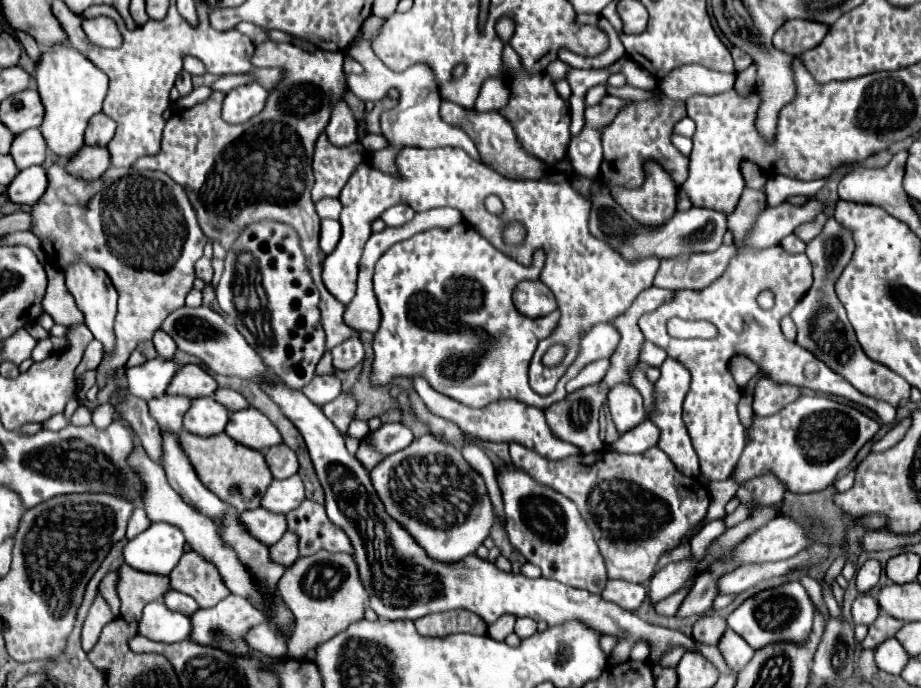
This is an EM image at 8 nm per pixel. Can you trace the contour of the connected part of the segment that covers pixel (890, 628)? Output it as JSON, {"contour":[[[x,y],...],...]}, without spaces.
{"contour":[[[882,612],[882,614],[880,614],[880,618],[870,626],[868,636],[864,638],[862,646],[864,646],[864,648],[878,648],[884,640],[894,638],[894,636],[896,636],[896,632],[900,630],[900,626],[904,626],[904,622],[902,622],[902,620],[896,620],[896,618],[888,616],[886,612]]]}

